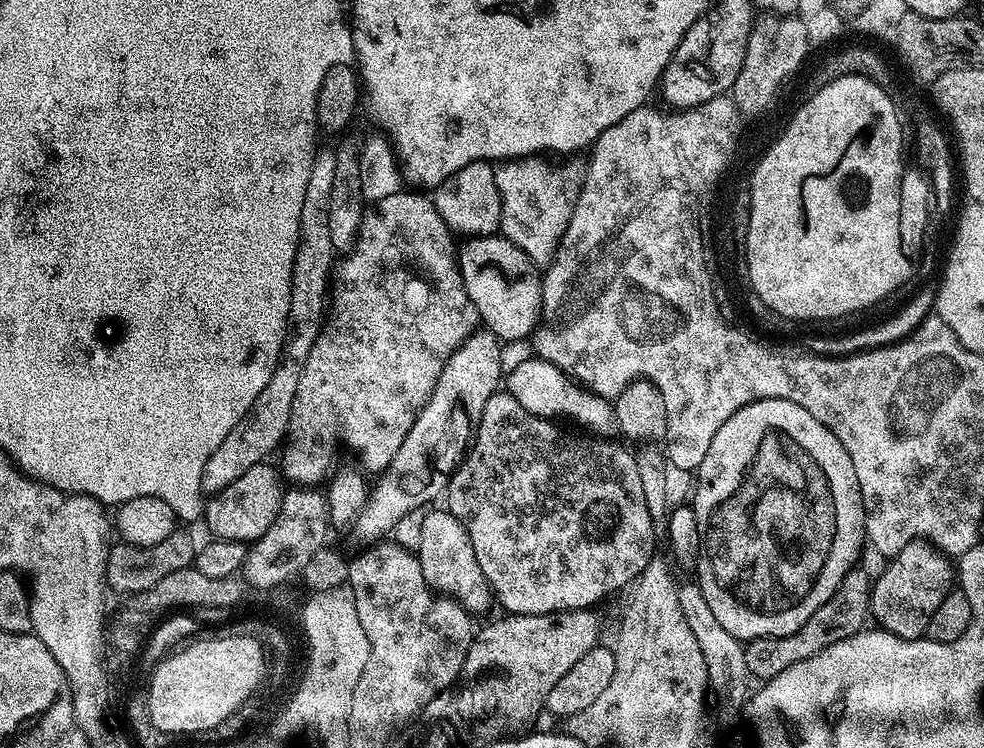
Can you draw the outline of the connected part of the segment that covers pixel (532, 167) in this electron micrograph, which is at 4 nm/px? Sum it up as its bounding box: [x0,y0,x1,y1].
[495,158,581,266]

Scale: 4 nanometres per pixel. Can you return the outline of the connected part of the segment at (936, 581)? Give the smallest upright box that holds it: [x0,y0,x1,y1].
[870,540,954,640]

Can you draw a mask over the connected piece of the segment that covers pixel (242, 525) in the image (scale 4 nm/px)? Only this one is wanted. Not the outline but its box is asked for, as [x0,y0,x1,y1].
[202,462,286,542]

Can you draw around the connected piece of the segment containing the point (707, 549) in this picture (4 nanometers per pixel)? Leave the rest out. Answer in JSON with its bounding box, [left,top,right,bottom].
[690,400,865,642]

